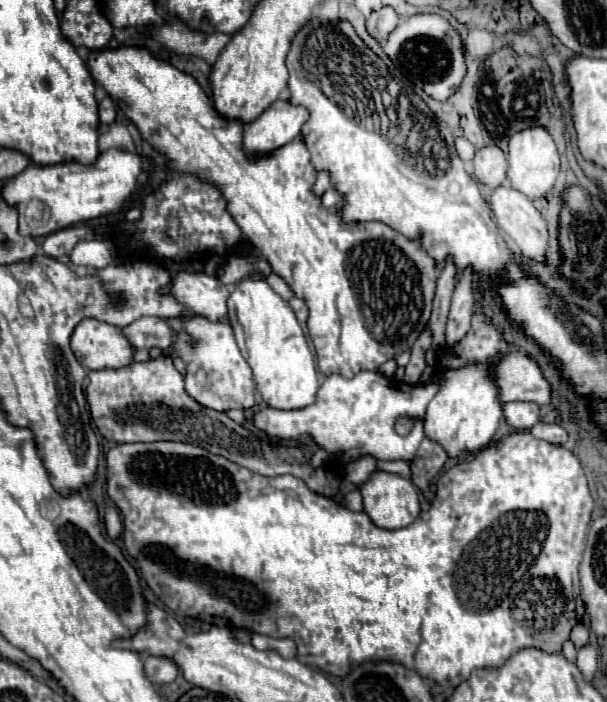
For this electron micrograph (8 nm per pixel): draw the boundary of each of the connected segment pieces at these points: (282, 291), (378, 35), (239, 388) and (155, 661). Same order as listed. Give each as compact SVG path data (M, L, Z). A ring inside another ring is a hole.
M271 273L269 277L267 277L267 283L271 283L271 289L277 293L277 295L281 295L283 299L291 299L293 297L293 291L287 287L287 283L279 277L279 275L275 275L275 273Z
M381 7L379 11L373 11L367 19L367 31L371 37L375 37L377 41L385 41L389 37L389 33L397 27L397 13L393 11L393 7Z
M195 315L191 319L177 317L169 319L169 323L179 333L173 345L173 353L179 355L187 365L185 391L191 395L191 399L215 411L253 407L255 383L251 379L251 369L247 361L239 353L231 327L225 323L209 323L201 315Z
M145 655L143 657L143 663L145 663L145 671L147 671L147 677L153 681L153 683L171 683L177 673L179 673L179 667L173 659L167 659L167 657L155 657L155 655Z

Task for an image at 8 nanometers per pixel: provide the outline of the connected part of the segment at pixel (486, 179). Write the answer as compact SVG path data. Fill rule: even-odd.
M497 145L479 149L475 153L473 165L475 165L475 177L491 189L503 185L507 179L507 159Z

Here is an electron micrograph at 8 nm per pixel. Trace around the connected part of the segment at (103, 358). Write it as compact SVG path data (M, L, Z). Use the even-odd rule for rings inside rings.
M83 319L75 327L71 349L87 371L127 367L135 355L135 347L119 327L97 319Z

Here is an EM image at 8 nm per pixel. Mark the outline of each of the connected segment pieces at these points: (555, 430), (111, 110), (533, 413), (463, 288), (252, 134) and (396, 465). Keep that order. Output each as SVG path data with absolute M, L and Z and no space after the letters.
M537 423L537 425L531 429L531 433L533 433L535 437L539 437L539 439L549 441L549 443L565 443L565 441L567 441L565 429L561 429L561 427L555 425L555 423L551 423L551 425L547 425L547 423Z
M109 97L99 101L99 121L101 123L113 123L115 121L115 103Z
M513 401L503 405L503 415L515 431L529 431L539 421L539 405L527 401Z
M465 269L461 279L455 285L455 293L451 299L451 313L447 319L447 347L453 349L463 335L471 329L471 315L475 313L475 295L471 285L471 269Z
M275 101L257 121L243 129L243 151L247 157L271 155L279 147L291 143L307 121L307 109L287 101Z
M379 461L377 463L377 469L379 471L387 471L387 473L395 473L395 475L401 475L405 479L411 479L411 469L409 469L409 463L407 461Z

